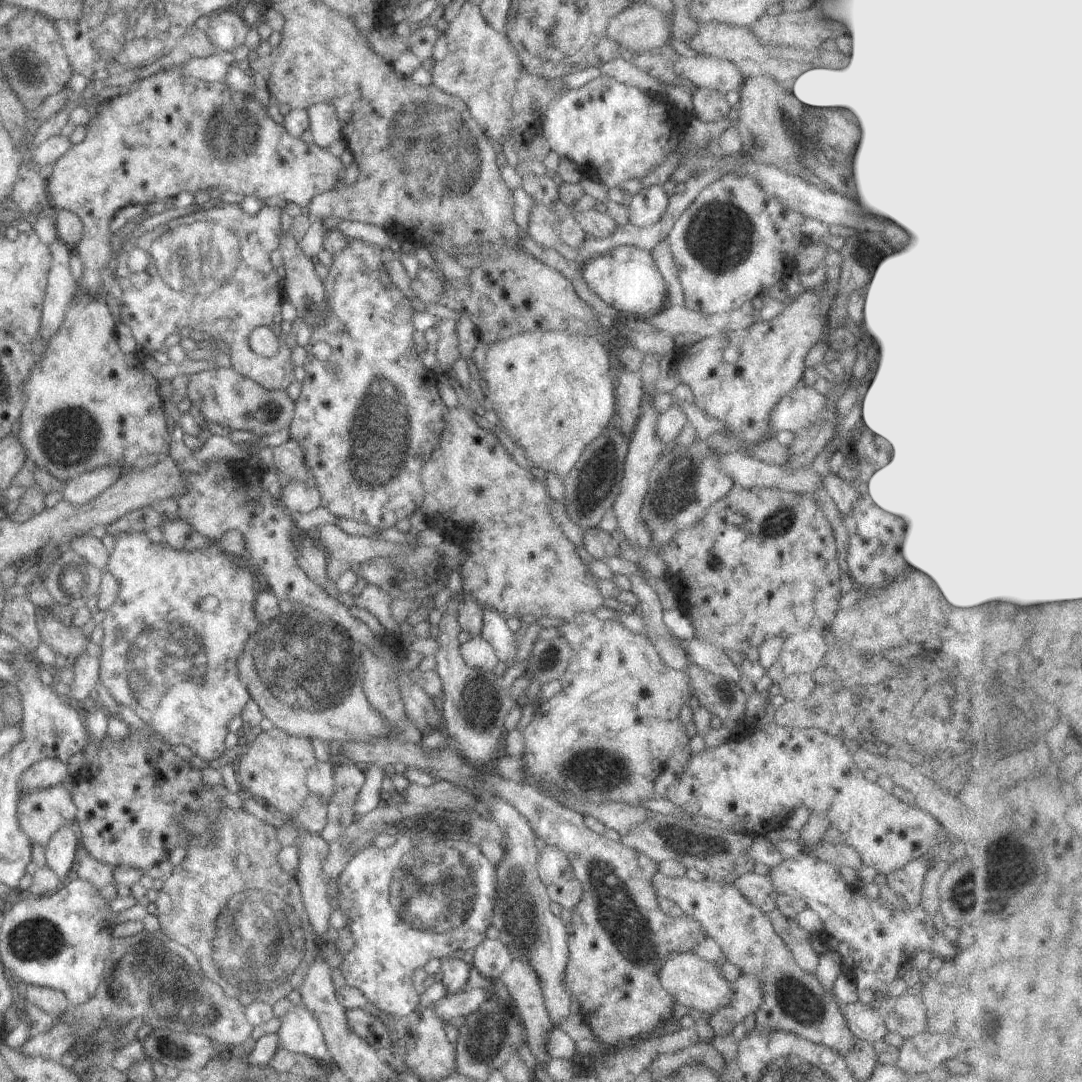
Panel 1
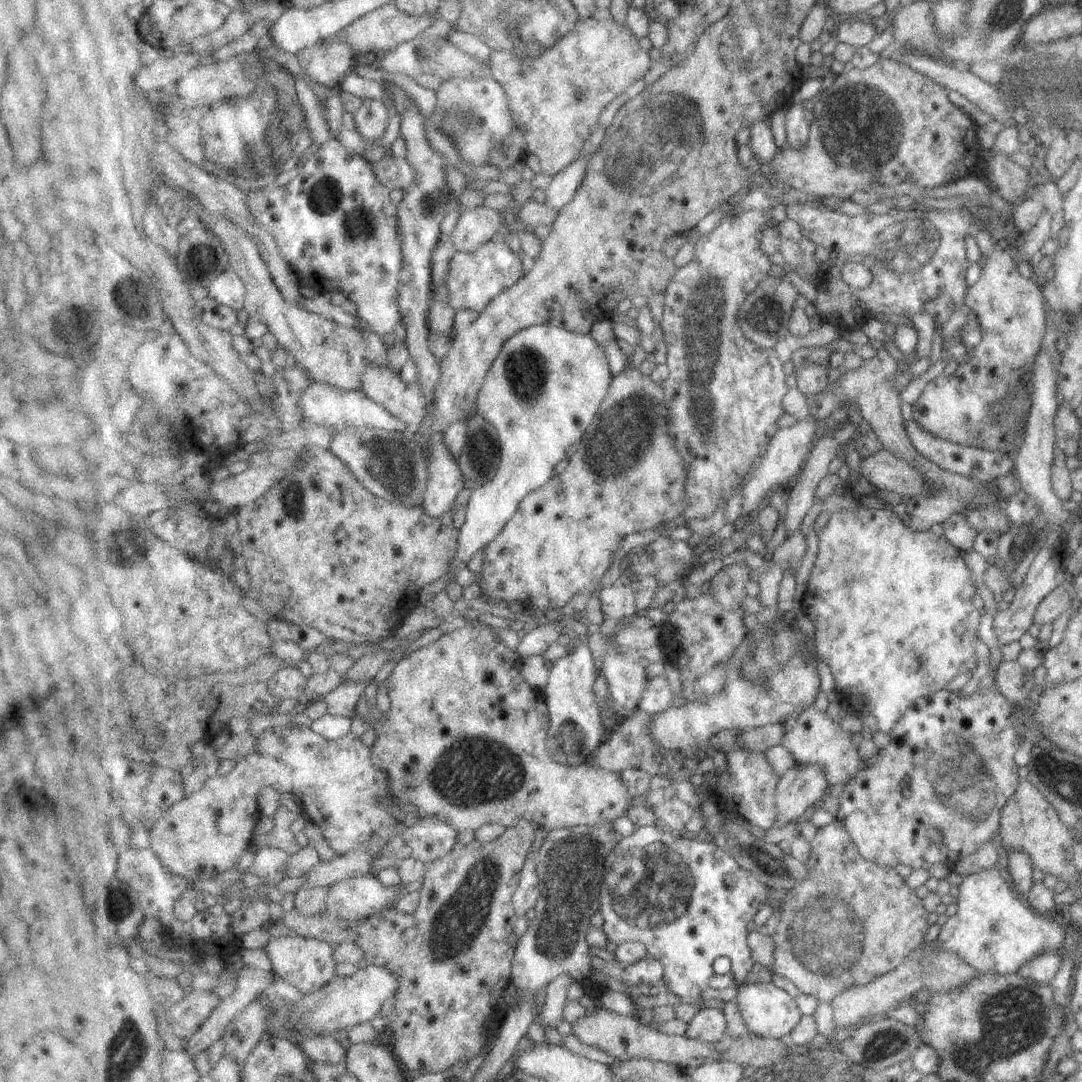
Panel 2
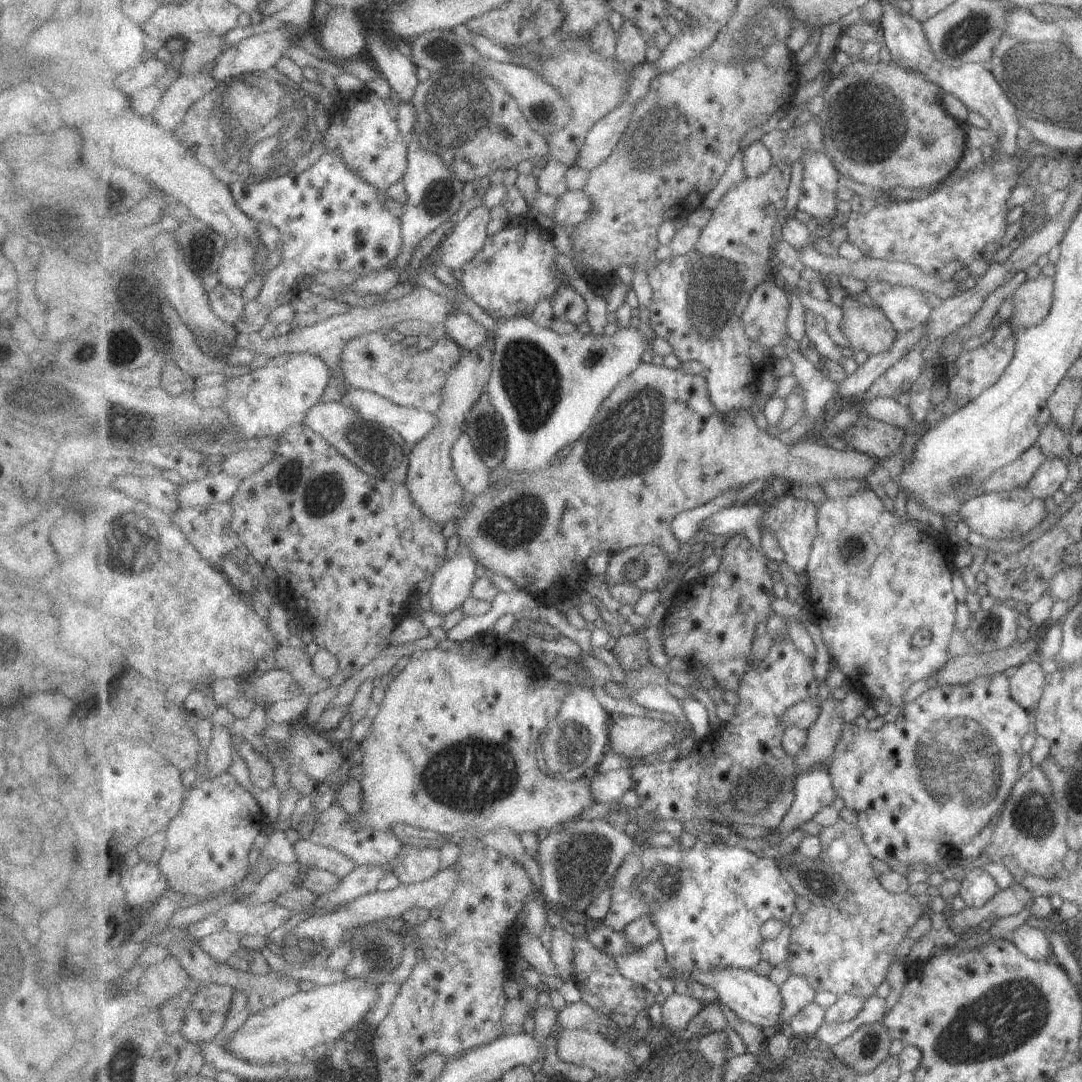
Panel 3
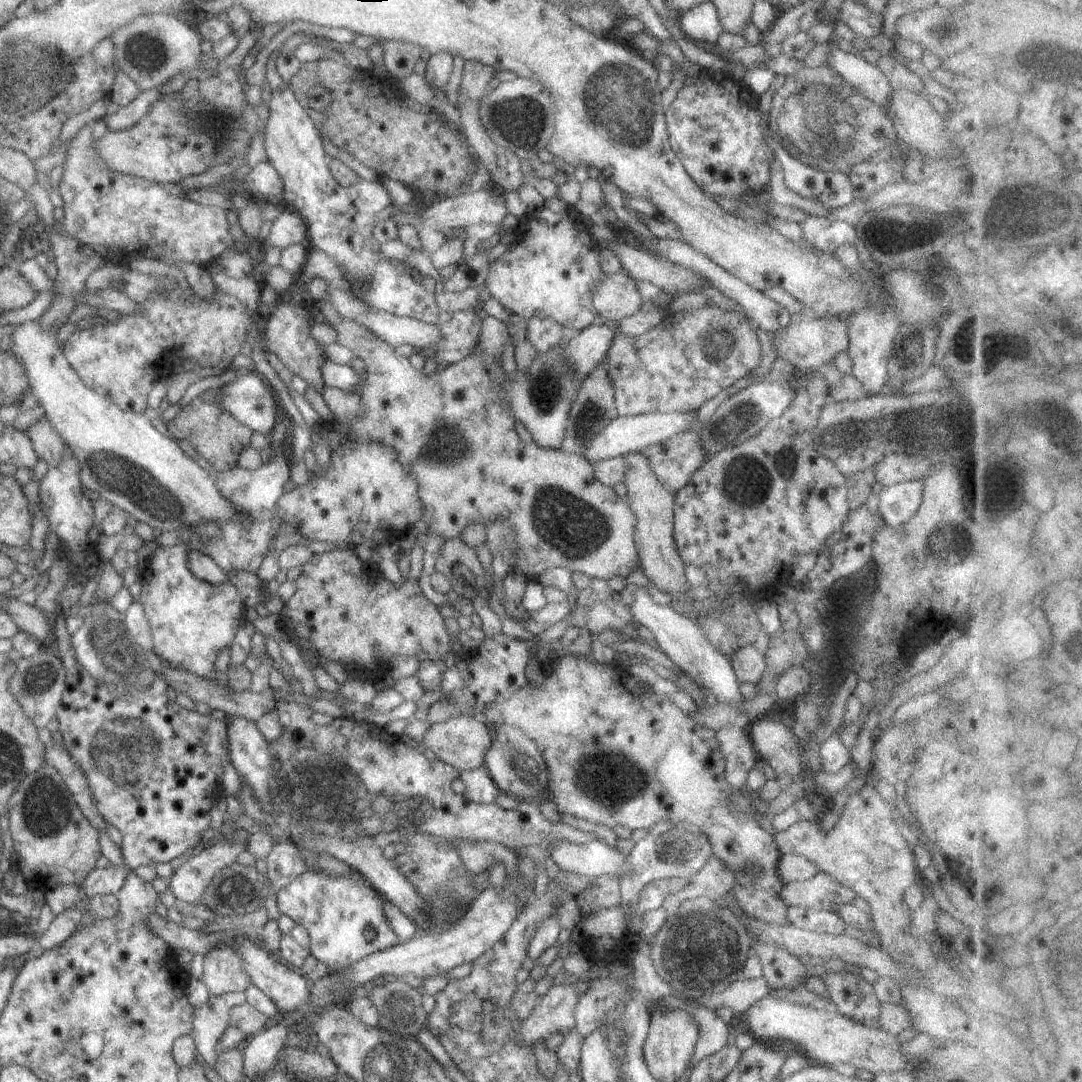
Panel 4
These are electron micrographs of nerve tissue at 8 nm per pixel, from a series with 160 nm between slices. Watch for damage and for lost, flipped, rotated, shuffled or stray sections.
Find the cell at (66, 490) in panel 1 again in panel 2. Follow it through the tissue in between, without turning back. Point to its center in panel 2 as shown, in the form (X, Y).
(986, 466)

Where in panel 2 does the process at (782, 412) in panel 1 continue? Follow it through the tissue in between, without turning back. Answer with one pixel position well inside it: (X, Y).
(325, 405)

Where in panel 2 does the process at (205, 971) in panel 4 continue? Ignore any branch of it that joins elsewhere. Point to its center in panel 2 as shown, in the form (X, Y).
(855, 921)

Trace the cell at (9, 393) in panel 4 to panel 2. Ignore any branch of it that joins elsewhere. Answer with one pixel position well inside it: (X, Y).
(1067, 427)

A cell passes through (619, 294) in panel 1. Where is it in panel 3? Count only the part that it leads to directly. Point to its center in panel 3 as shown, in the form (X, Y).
(517, 269)

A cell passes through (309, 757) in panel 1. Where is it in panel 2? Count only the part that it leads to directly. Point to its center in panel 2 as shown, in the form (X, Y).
(819, 739)

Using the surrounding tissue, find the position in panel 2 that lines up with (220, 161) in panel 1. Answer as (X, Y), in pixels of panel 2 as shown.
(861, 161)

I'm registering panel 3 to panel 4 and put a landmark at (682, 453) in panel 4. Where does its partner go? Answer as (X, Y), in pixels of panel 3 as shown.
(399, 453)

